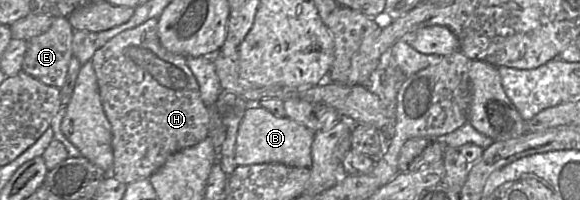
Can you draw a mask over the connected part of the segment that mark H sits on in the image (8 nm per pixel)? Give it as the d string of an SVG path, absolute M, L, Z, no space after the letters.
M158 19L127 29L104 46L92 59L104 113L111 125L113 164L110 174L125 184L148 179L174 153L194 146L208 136L210 108L203 102L198 82L186 65L186 58L162 46L158 37Z

